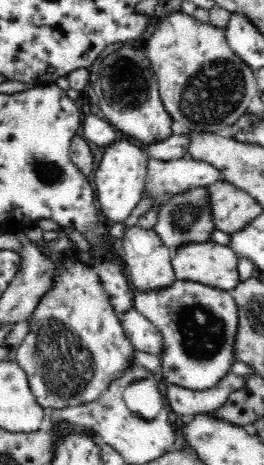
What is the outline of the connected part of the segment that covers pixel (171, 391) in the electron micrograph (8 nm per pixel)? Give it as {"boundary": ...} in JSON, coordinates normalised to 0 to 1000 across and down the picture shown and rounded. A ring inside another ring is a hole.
{"boundary":[[[871,800],[830,819],[826,828],[765,841],[674,832],[633,819],[625,826],[636,871],[659,888],[689,897],[689,905],[705,905],[727,892],[803,888],[833,880],[879,841],[902,841],[924,832],[924,813]]]}

